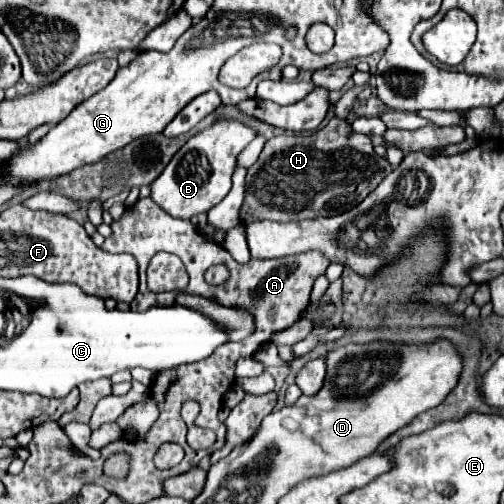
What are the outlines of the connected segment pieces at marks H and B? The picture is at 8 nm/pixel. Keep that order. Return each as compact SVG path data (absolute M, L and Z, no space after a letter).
M333 117L309 137L283 135L265 143L257 163L247 169L247 193L241 205L241 221L291 221L315 217L317 191L357 191L367 197L385 175L393 171L385 157L379 157L367 135L355 133L345 119Z
M217 121L209 129L193 135L171 159L165 171L151 183L151 199L177 219L191 219L217 205L231 189L235 159L253 141L255 131L239 121Z

